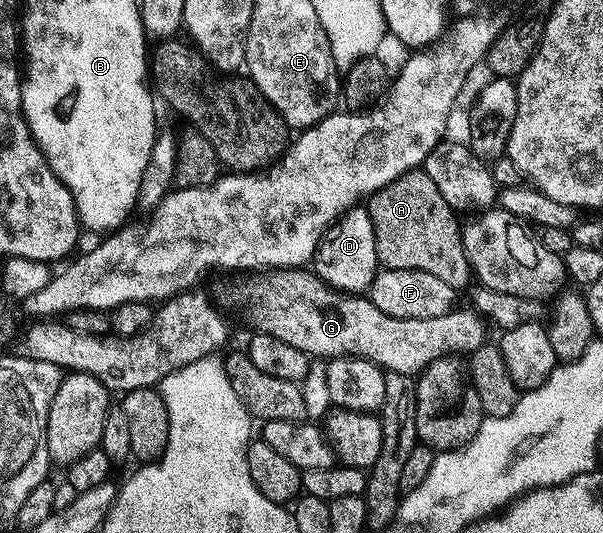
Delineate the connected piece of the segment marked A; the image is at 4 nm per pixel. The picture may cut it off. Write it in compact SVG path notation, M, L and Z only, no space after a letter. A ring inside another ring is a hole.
M423 171L404 173L386 187L382 187L377 193L371 194L367 198L366 208L374 227L376 260L383 268L426 271L438 275L446 282L453 280L453 273L456 276L457 282L455 281L455 284L457 286L466 284L468 277L470 281L468 262L461 259L460 234L458 224L456 225L457 214L439 193L438 185L434 183L434 180L430 179L430 175Z

